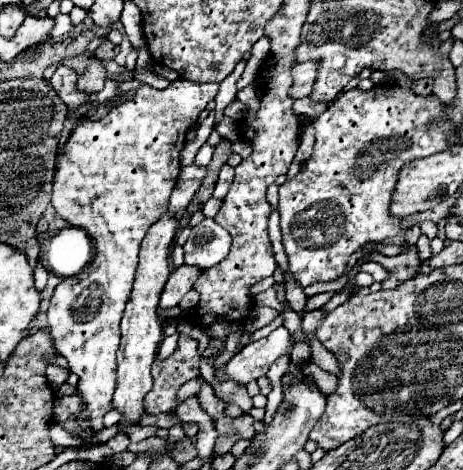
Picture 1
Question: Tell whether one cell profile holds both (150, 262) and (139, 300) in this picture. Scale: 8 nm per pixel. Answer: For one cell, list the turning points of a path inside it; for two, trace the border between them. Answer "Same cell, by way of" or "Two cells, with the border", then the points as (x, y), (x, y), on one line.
Same cell, by way of (144, 281)

